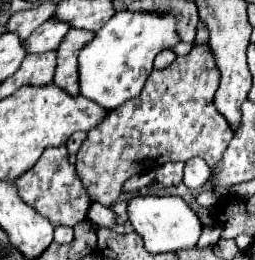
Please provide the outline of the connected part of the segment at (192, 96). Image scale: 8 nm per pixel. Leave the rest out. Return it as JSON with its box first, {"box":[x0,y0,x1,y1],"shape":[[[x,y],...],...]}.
{"box":[75,45,233,207],"shape":[[[195,45],[189,55],[177,57],[167,69],[153,69],[143,85],[143,91],[137,97],[125,101],[119,109],[111,111],[99,127],[91,129],[77,153],[75,167],[91,201],[107,207],[113,205],[119,199],[121,187],[129,177],[147,173],[163,161],[187,161],[199,155],[211,169],[215,169],[233,139],[231,127],[225,123],[225,117],[215,109],[213,103],[217,85],[219,71],[215,69],[215,61],[207,45]]]}

